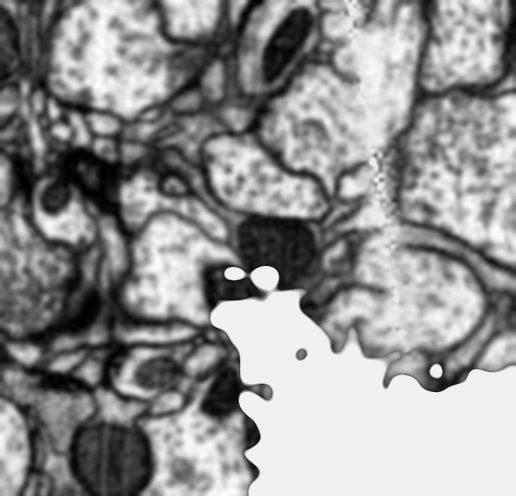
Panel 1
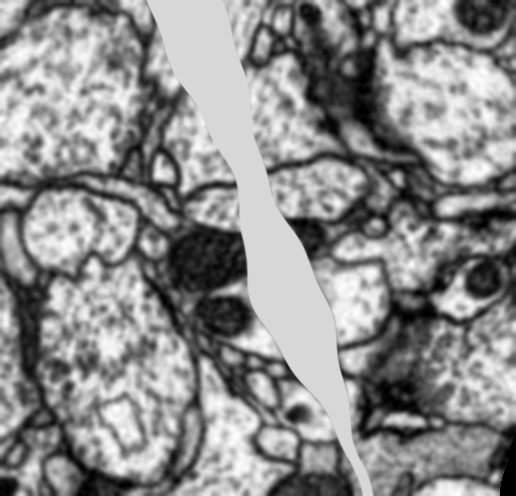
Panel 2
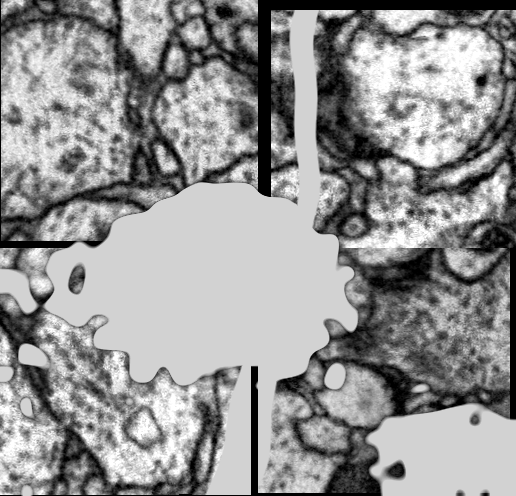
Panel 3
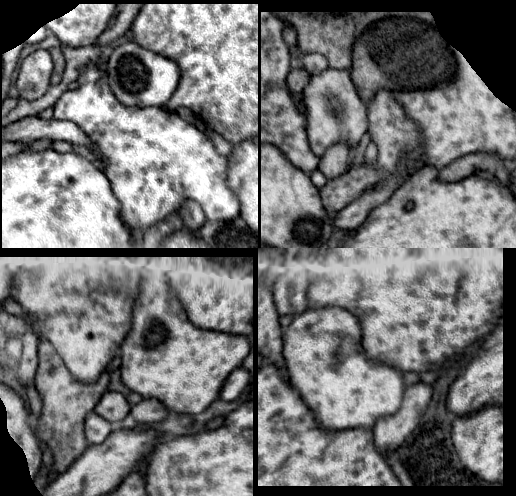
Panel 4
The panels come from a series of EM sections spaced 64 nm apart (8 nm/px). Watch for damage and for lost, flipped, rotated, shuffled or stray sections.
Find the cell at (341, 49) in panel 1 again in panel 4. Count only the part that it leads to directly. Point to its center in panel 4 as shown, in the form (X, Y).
(152, 410)

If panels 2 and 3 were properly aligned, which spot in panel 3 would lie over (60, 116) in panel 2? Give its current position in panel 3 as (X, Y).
(45, 139)

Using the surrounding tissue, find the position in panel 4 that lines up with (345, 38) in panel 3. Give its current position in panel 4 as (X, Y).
(42, 312)

